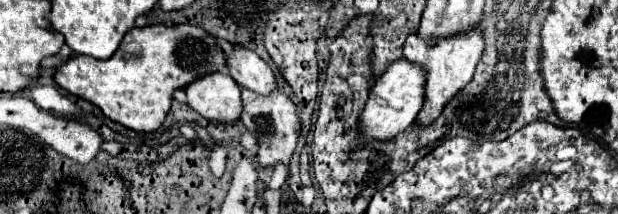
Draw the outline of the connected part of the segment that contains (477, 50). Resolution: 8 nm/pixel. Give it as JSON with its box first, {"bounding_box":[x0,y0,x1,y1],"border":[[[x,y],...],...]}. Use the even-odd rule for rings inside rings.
{"bounding_box":[404,24,484,126],"border":[[[478,24],[466,32],[458,32],[454,36],[444,36],[444,38],[420,38],[420,34],[410,34],[408,40],[404,42],[404,58],[410,62],[418,62],[426,68],[428,80],[426,80],[426,100],[424,106],[416,118],[420,126],[430,124],[432,120],[438,118],[440,110],[444,104],[460,90],[464,88],[474,74],[476,64],[480,62],[484,52],[484,26]]]}

